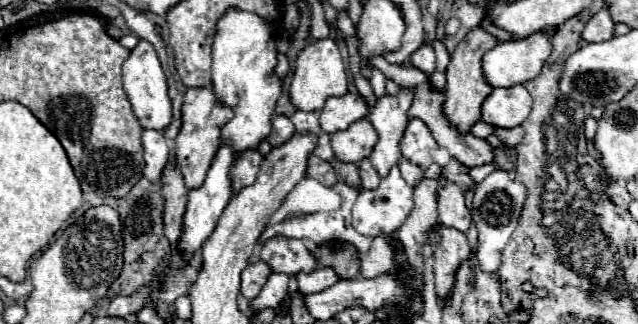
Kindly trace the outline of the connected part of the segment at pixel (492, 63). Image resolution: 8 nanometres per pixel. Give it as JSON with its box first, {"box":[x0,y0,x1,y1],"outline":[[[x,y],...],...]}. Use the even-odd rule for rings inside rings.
{"box":[483,32,553,88],"outline":[[[535,32],[523,40],[499,42],[493,50],[489,50],[483,56],[485,78],[493,88],[509,88],[515,84],[525,84],[527,80],[533,80],[537,78],[537,74],[541,74],[541,68],[547,62],[551,50],[553,50],[553,42],[547,32]]]}

